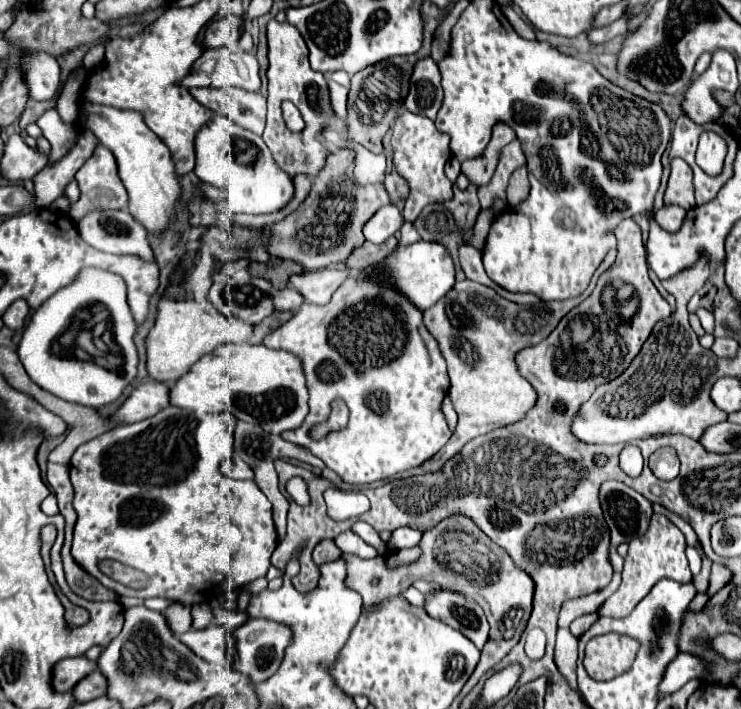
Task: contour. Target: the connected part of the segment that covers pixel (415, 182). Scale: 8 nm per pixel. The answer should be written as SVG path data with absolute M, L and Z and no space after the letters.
M409 111L401 113L393 125L391 147L393 147L393 165L395 165L397 173L409 185L409 197L407 197L405 209L403 209L405 221L415 221L425 205L445 203L445 201L453 199L453 183L443 173L443 167L451 157L449 137L445 133L437 131L437 127L431 119L413 115Z

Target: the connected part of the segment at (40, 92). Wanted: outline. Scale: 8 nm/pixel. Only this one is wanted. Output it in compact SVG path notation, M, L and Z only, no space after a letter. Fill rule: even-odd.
M29 53L21 57L21 69L29 85L29 95L35 101L55 101L61 93L61 67L45 53Z

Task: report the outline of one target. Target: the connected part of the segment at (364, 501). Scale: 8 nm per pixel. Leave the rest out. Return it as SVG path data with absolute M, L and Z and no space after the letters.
M331 487L325 491L325 501L333 519L359 517L369 509L369 499L359 491L341 491Z

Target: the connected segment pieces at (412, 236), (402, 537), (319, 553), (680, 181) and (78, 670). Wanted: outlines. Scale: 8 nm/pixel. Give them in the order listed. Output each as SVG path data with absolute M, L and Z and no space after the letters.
M405 223L401 227L401 241L399 241L399 245L409 245L409 243L415 243L419 239L421 237L419 237L419 233L417 233L417 229L415 229L413 223Z
M401 527L401 529L395 529L393 531L393 543L399 547L399 549L405 549L405 547L415 547L421 539L421 531L417 529L409 529L409 527Z
M331 539L319 541L317 547L313 549L313 561L315 561L315 565L327 563L327 561L335 561L337 557L341 557L341 551L335 547L335 543Z
M671 159L671 175L665 189L665 205L681 205L683 209L695 207L693 171L683 159Z
M85 657L57 661L57 665L53 667L53 689L57 689L57 693L71 691L77 685L77 681L81 681L93 667L95 663L91 663Z

